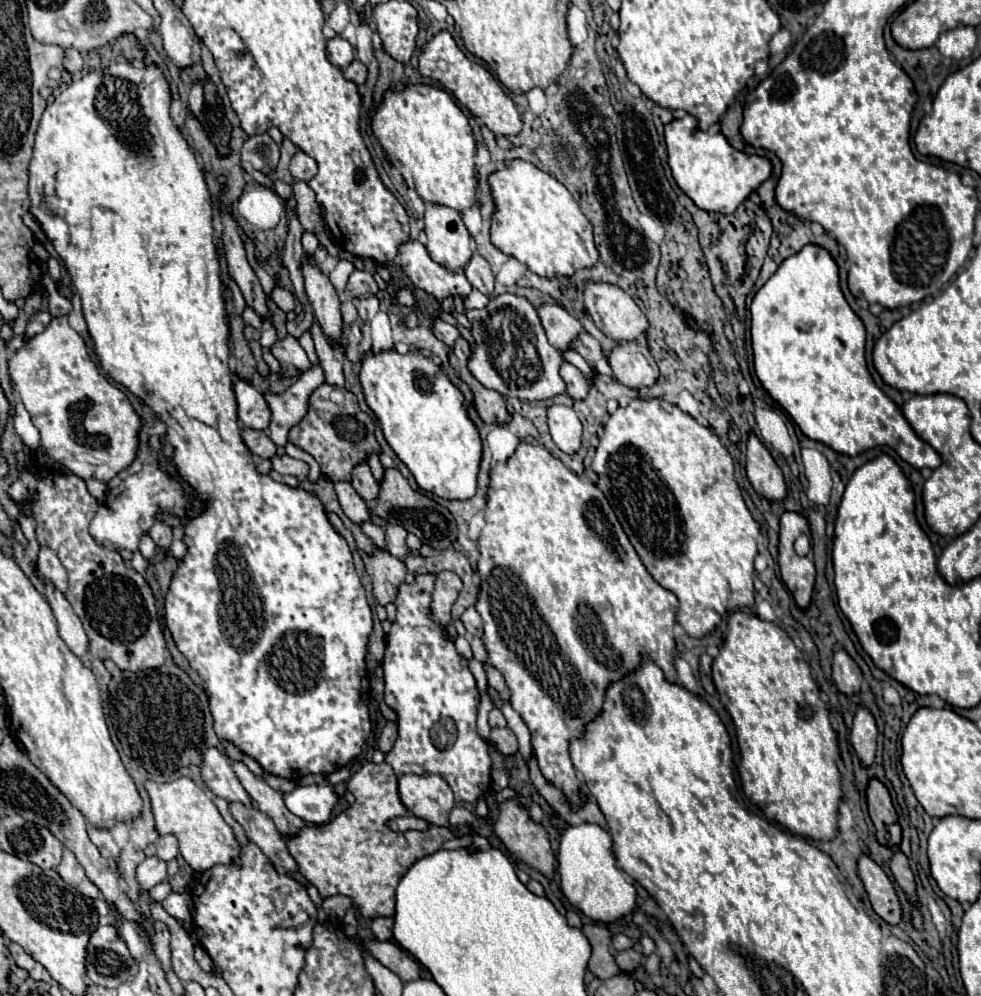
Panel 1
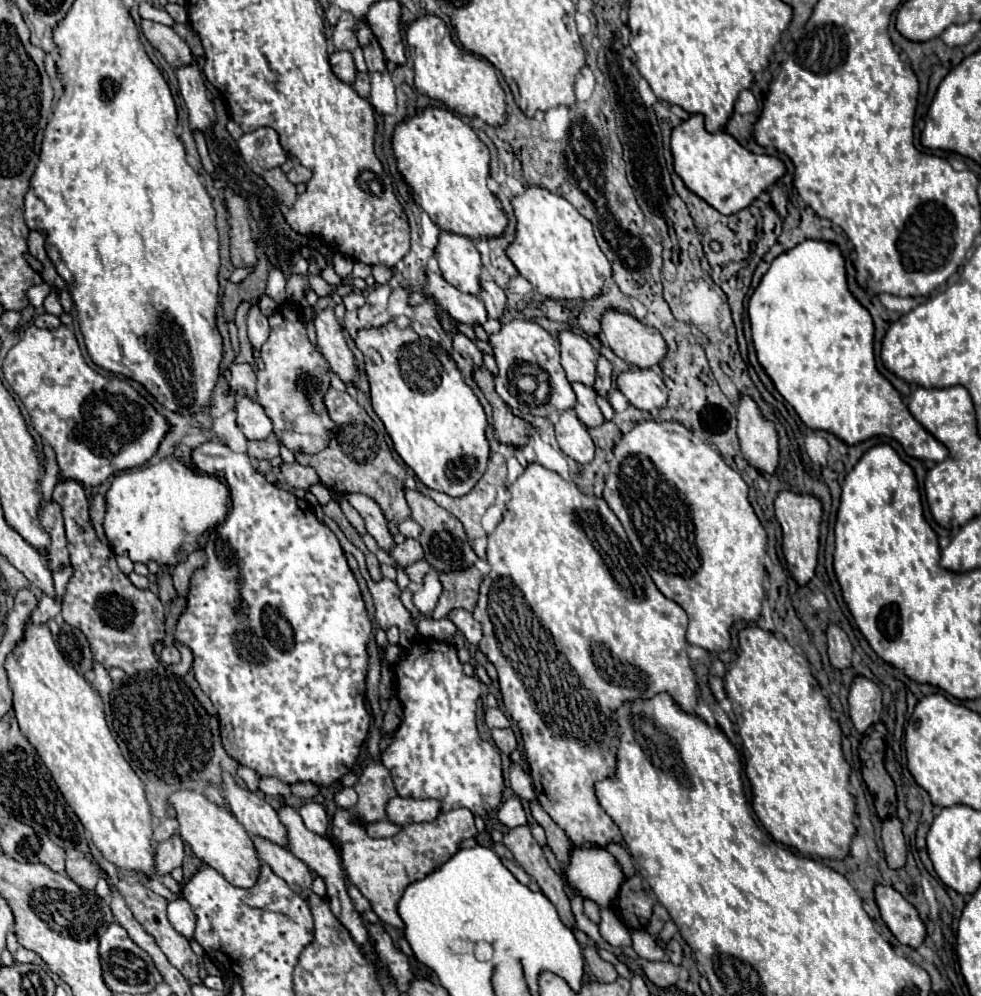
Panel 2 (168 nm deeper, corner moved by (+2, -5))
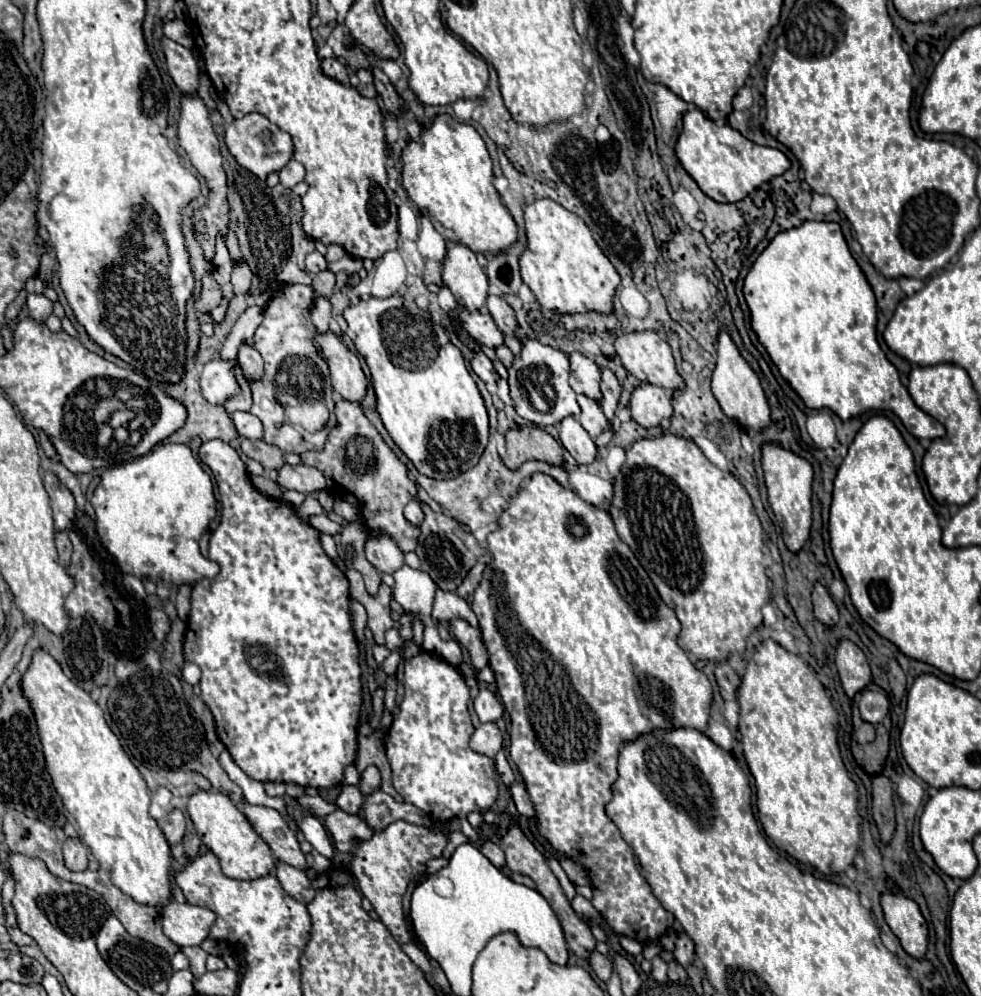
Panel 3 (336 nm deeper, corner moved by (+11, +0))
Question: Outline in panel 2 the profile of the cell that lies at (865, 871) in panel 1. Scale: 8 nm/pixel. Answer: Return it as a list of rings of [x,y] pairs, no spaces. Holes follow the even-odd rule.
[[[874,886],[874,898],[880,908],[880,916],[890,928],[890,932],[906,946],[918,948],[926,936],[924,922],[920,920],[916,908],[908,904],[900,892],[892,886]]]

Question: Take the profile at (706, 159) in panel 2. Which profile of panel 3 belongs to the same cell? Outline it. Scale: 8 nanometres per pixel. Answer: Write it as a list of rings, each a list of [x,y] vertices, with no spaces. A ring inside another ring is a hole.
[[[691,109],[691,111],[685,113],[685,117],[683,117],[683,131],[679,133],[675,149],[677,149],[677,157],[679,157],[681,165],[697,181],[697,185],[701,187],[701,191],[705,195],[709,195],[711,199],[719,201],[719,203],[741,201],[745,195],[749,195],[751,191],[755,191],[759,185],[771,181],[777,175],[783,175],[791,167],[791,161],[779,149],[757,145],[757,143],[749,141],[747,137],[743,137],[737,129],[733,129],[729,125],[717,125],[701,109]]]

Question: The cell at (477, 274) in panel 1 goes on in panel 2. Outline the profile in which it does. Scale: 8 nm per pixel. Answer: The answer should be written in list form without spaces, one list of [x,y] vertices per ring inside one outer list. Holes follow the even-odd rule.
[[[482,280],[480,282],[480,298],[482,298],[484,306],[486,306],[488,316],[500,320],[502,312],[506,308],[506,294],[504,294],[504,290],[496,282],[492,282],[492,280]]]

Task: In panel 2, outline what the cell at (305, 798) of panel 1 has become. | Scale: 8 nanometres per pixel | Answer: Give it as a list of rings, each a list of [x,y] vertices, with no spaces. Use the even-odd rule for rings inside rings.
[[[306,802],[306,804],[302,804],[298,808],[298,814],[302,816],[308,830],[312,830],[314,834],[326,836],[326,832],[328,832],[328,816],[326,816],[326,810],[324,810],[322,804]]]

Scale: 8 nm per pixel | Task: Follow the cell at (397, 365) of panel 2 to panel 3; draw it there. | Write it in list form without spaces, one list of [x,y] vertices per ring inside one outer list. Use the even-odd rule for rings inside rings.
[[[401,295],[361,299],[343,311],[343,317],[349,323],[347,335],[369,365],[377,395],[377,413],[381,415],[385,429],[399,449],[413,461],[419,473],[431,479],[455,479],[457,475],[473,469],[481,459],[489,439],[489,417],[477,383],[465,367],[463,353],[449,341],[447,331],[425,315],[429,313],[419,309],[411,297]]]

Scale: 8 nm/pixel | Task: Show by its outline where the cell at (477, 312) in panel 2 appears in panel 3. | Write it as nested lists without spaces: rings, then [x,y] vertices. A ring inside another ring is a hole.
[[[459,307],[459,319],[463,321],[463,327],[469,331],[469,335],[475,341],[479,341],[481,345],[487,345],[491,349],[503,345],[503,333],[493,323],[493,317],[489,313],[481,313],[481,311],[471,313],[471,311]]]

